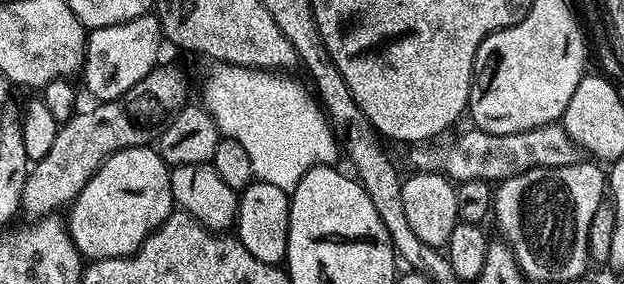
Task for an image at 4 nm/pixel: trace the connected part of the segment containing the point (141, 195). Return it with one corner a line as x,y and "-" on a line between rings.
155,146
127,147
114,153
90,177
90,181
76,194
70,204
72,216
67,216
66,226
76,248
85,260
122,259
133,255
152,232
168,219
174,210
172,201
172,172

